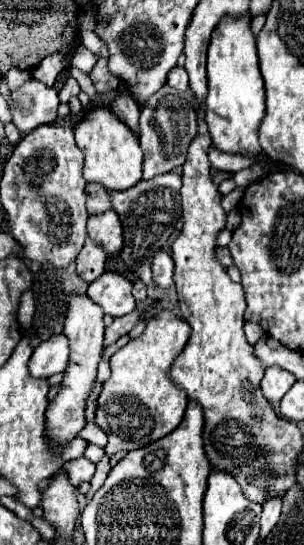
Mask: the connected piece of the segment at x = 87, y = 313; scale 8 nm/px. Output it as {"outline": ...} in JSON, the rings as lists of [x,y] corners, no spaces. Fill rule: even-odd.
{"outline":[[[72,293],[68,299],[68,311],[64,319],[64,333],[68,335],[72,343],[72,359],[66,369],[66,377],[62,383],[62,391],[56,395],[54,401],[50,401],[50,409],[46,413],[46,425],[48,425],[48,437],[54,443],[66,443],[76,437],[84,429],[86,417],[86,397],[92,389],[92,383],[96,379],[96,365],[102,355],[102,341],[104,341],[104,311],[100,305],[96,305],[92,299],[88,299],[88,293]]]}

